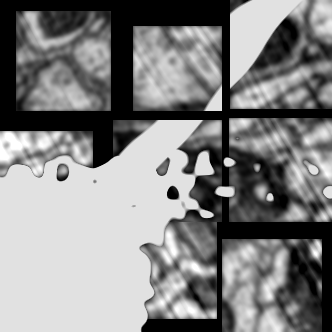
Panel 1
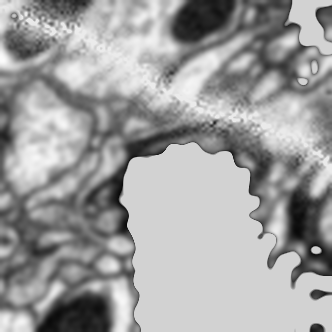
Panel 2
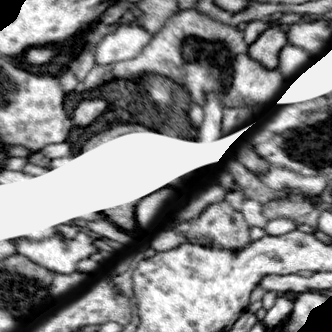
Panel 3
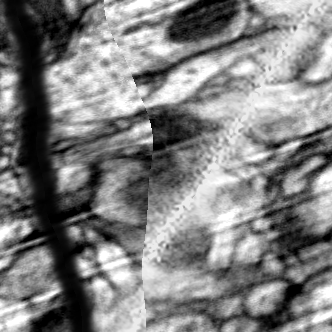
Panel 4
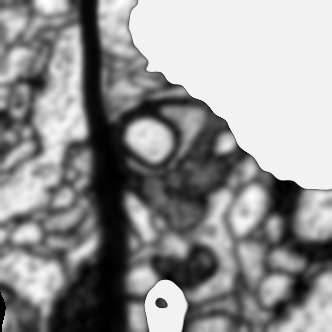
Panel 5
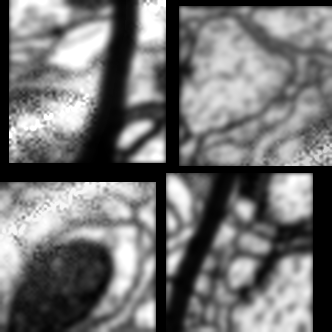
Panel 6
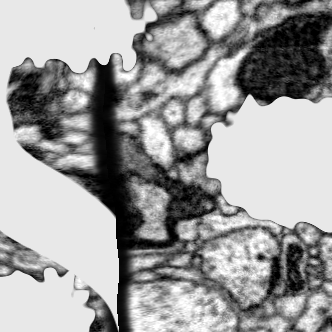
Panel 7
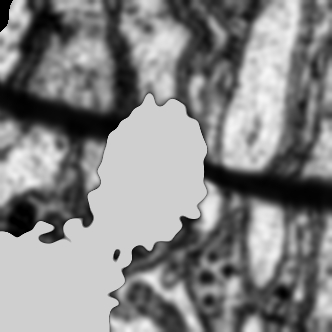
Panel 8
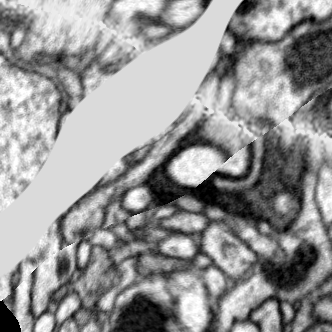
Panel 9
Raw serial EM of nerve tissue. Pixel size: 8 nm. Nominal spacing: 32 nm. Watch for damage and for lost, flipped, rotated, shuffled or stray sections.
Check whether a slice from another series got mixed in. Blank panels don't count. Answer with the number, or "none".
8

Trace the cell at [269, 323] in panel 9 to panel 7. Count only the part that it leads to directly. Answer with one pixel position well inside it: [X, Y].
[170, 41]

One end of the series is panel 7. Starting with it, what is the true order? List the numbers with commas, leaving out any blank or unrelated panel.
7, 4, 1, 2, 6, 5, 3, 9

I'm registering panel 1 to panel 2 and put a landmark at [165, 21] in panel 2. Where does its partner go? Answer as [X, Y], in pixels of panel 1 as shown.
[210, 44]

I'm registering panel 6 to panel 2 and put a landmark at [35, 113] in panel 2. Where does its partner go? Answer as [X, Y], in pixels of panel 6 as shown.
[221, 52]

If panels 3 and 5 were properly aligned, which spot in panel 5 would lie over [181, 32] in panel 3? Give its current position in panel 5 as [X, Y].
[221, 270]

